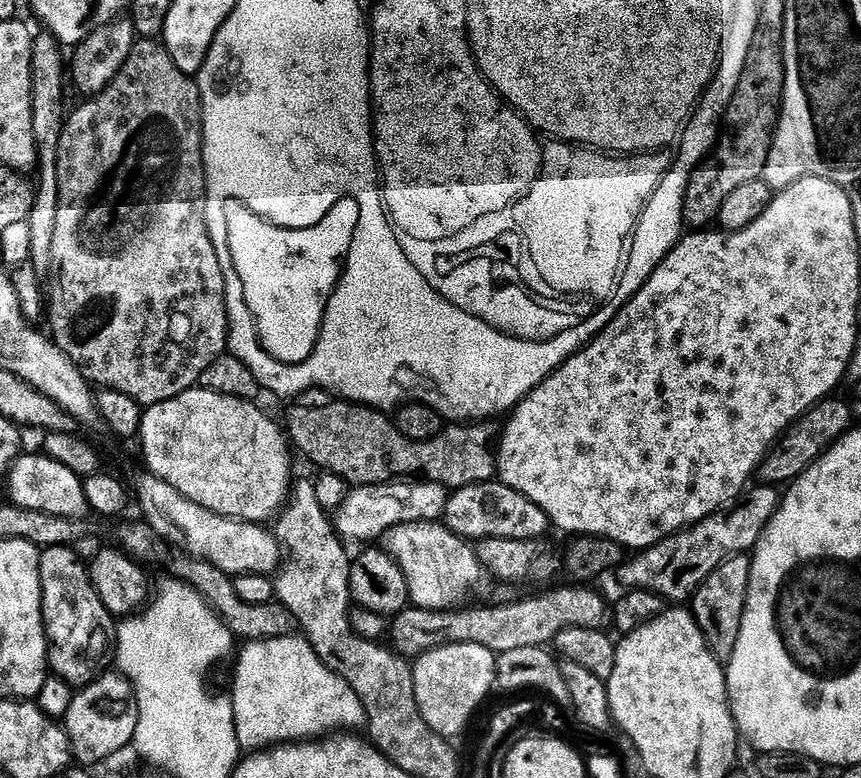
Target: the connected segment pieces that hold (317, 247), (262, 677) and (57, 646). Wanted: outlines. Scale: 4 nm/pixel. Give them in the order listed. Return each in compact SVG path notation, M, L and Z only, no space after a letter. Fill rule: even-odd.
M356 196L356 216L340 218L340 230L334 230L334 222L324 222L316 230L302 230L302 234L288 234L282 226L272 226L272 222L250 222L256 216L222 216L222 224L228 227L228 250L236 266L236 276L240 279L242 299L249 304L253 316L255 335L260 336L264 348L284 366L300 366L313 359L316 343L320 337L320 327L326 314L328 300L336 291L340 274L348 258L348 251L354 242L354 230L362 218L362 202Z
M293 634L270 637L268 640L253 639L235 657L236 677L232 680L230 699L236 723L236 739L244 750L264 750L281 742L304 742L309 738L320 738L333 730L340 730L340 720L352 720L359 700L351 686L337 672L331 672L327 664L318 658L307 639ZM312 696L332 696L320 712L312 712Z
M59 544L41 551L40 589L51 671L55 675L57 672L68 684L83 686L91 684L101 675L105 667L104 659L107 656L109 659L113 651L118 624L94 590L89 565L80 561L74 549Z

